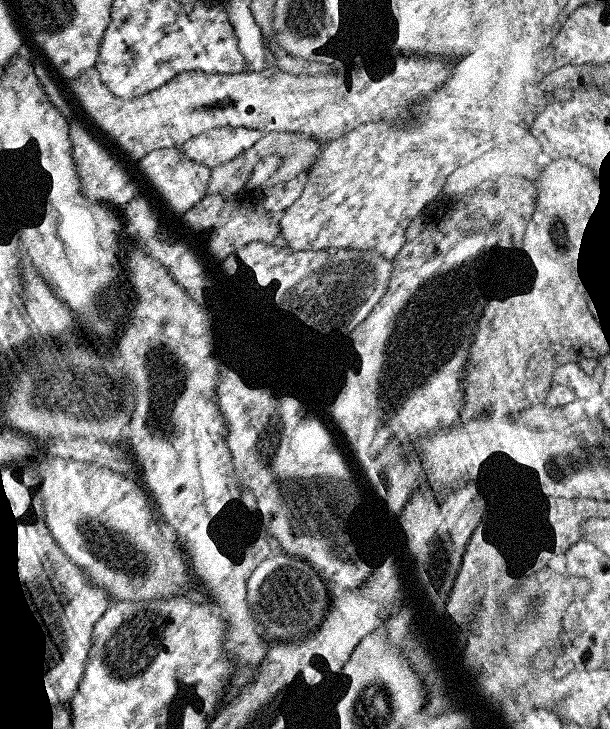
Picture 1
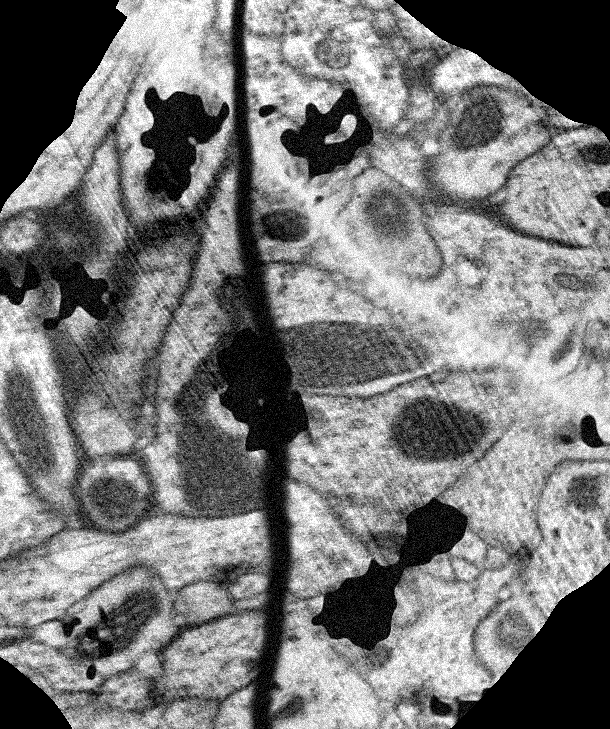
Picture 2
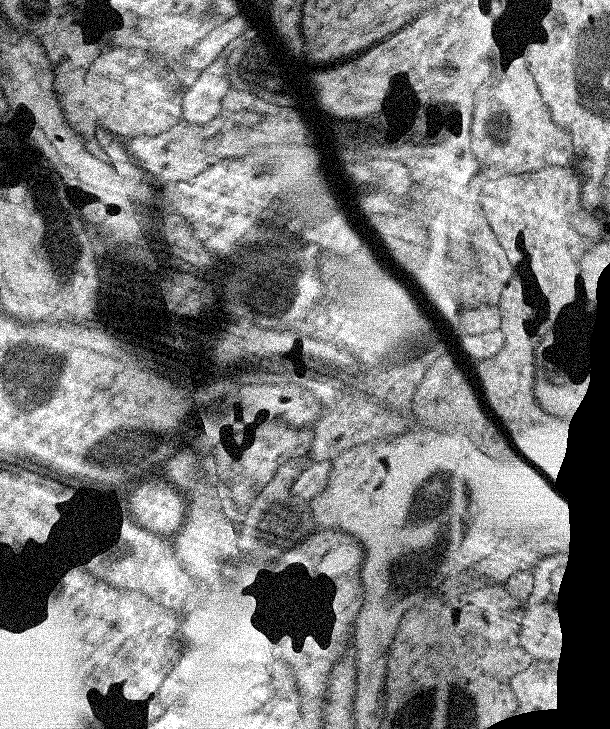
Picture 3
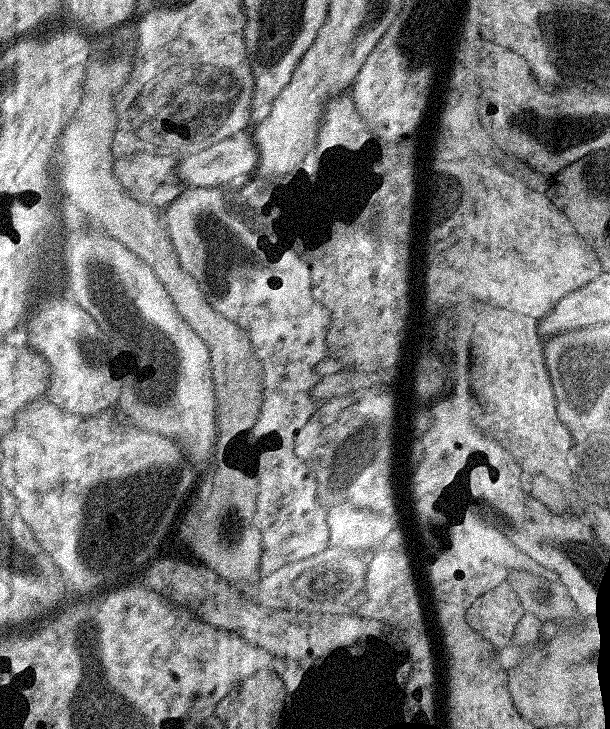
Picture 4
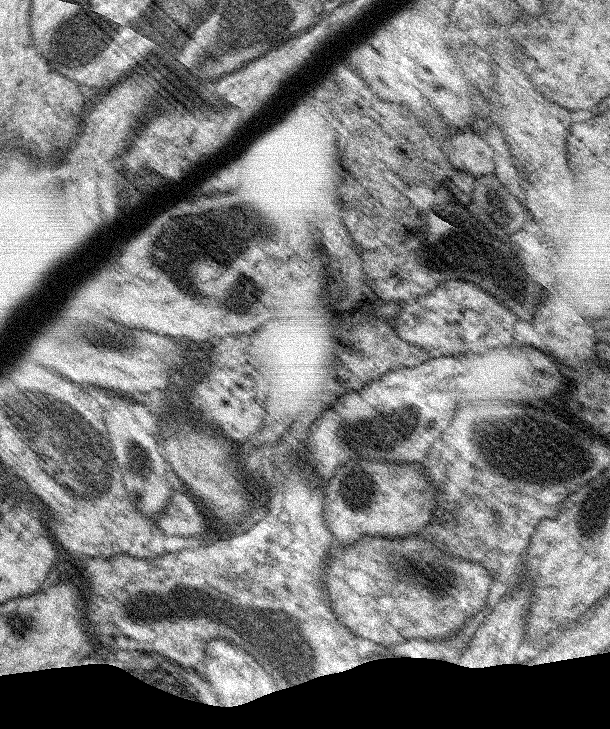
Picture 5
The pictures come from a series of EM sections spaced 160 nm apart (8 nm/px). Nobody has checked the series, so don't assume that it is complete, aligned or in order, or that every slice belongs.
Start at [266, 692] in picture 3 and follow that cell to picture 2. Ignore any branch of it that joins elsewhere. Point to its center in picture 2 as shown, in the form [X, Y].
[63, 674]

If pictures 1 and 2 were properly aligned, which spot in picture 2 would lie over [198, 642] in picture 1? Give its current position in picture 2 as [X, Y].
[26, 482]

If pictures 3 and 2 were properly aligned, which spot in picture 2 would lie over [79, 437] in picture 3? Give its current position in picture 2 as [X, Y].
[76, 380]

